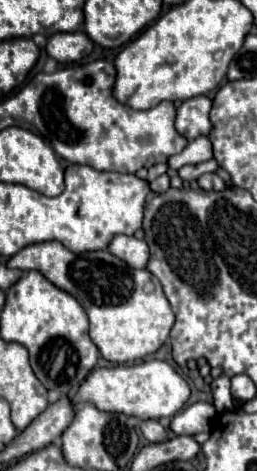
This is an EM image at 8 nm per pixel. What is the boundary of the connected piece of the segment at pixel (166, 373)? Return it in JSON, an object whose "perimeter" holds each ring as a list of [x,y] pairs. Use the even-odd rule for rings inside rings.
{"perimeter":[[[146,360],[134,366],[112,366],[92,370],[72,400],[74,404],[92,402],[104,412],[124,412],[136,418],[172,418],[178,410],[184,408],[188,398],[188,382],[166,360]]]}

